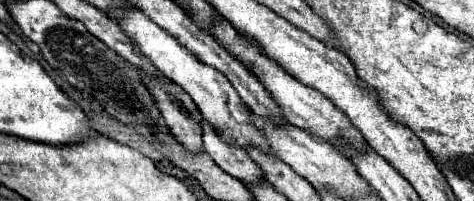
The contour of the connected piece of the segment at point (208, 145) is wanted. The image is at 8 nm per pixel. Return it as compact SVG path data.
M204 121L204 151L214 159L214 163L218 163L220 169L240 179L244 185L252 183L256 185L260 179L264 181L264 173L252 161L252 157L244 149L224 143L206 121Z

